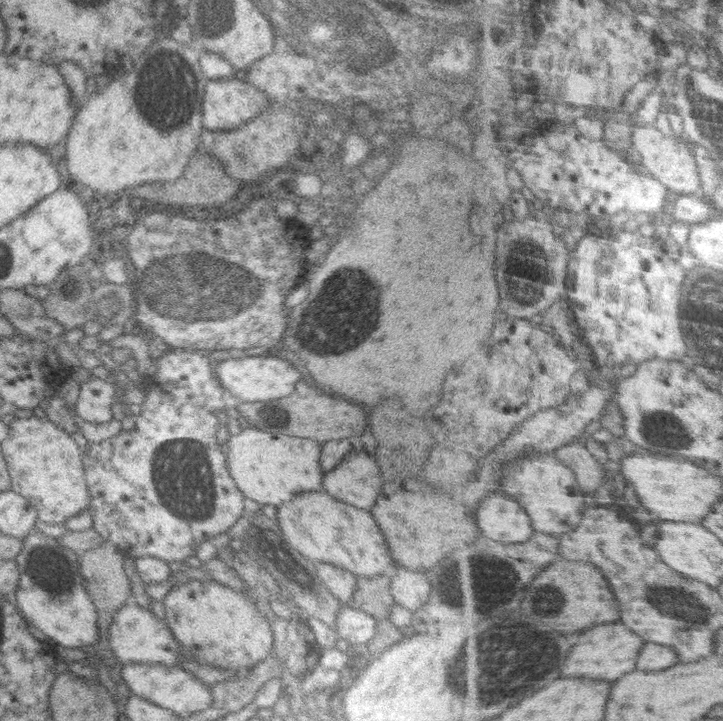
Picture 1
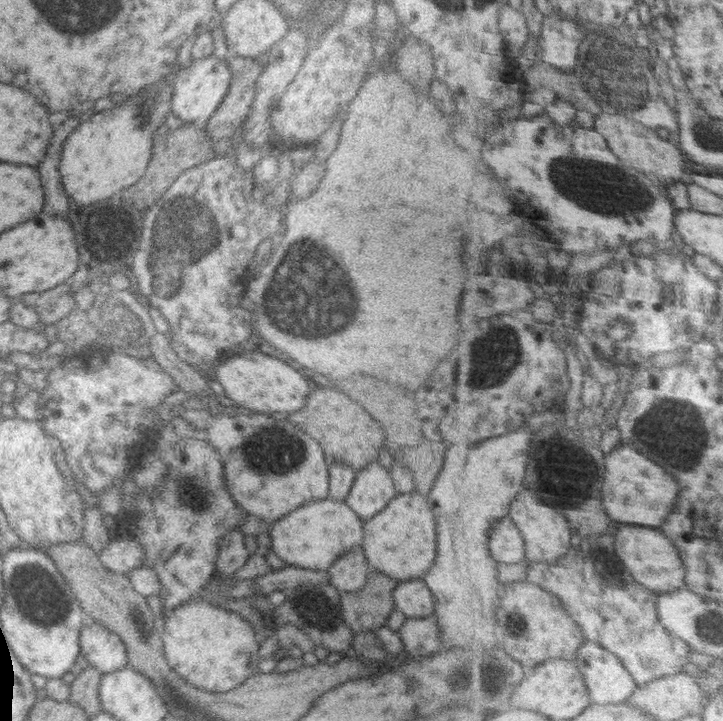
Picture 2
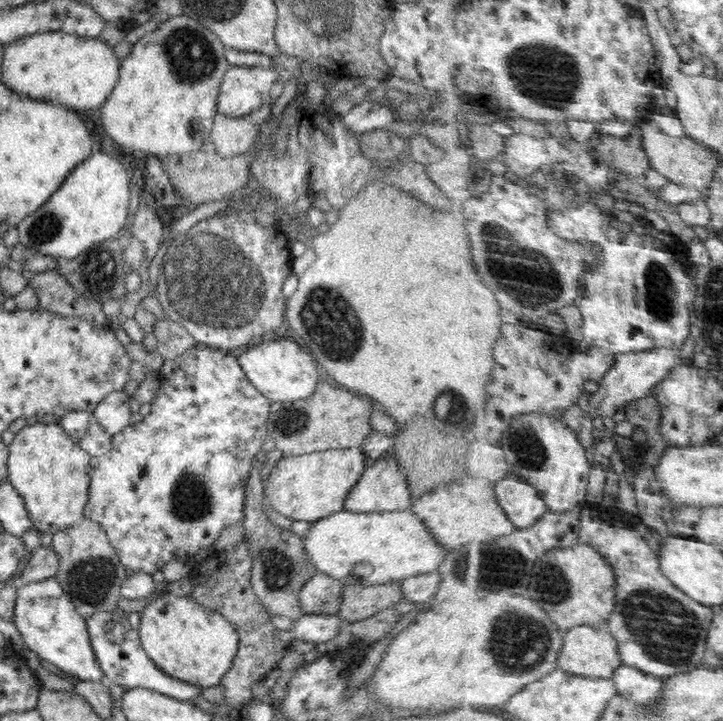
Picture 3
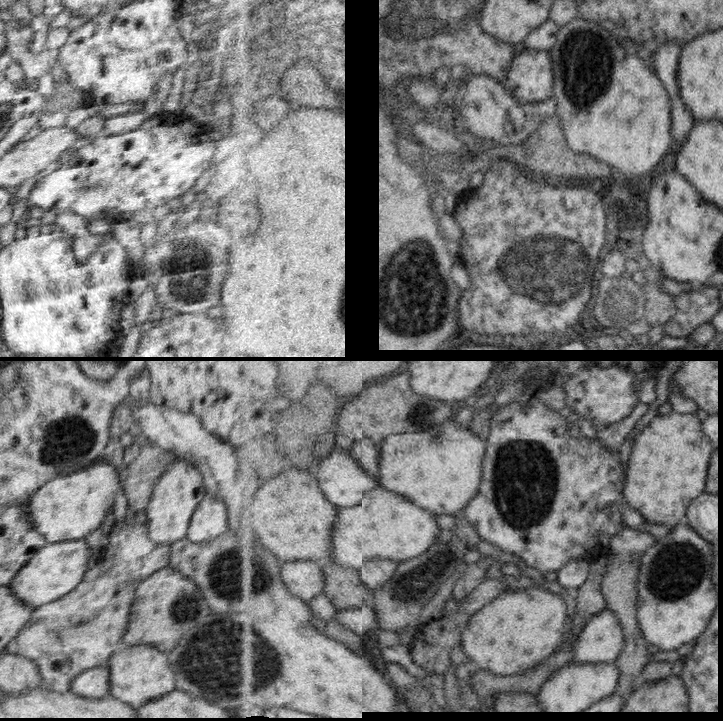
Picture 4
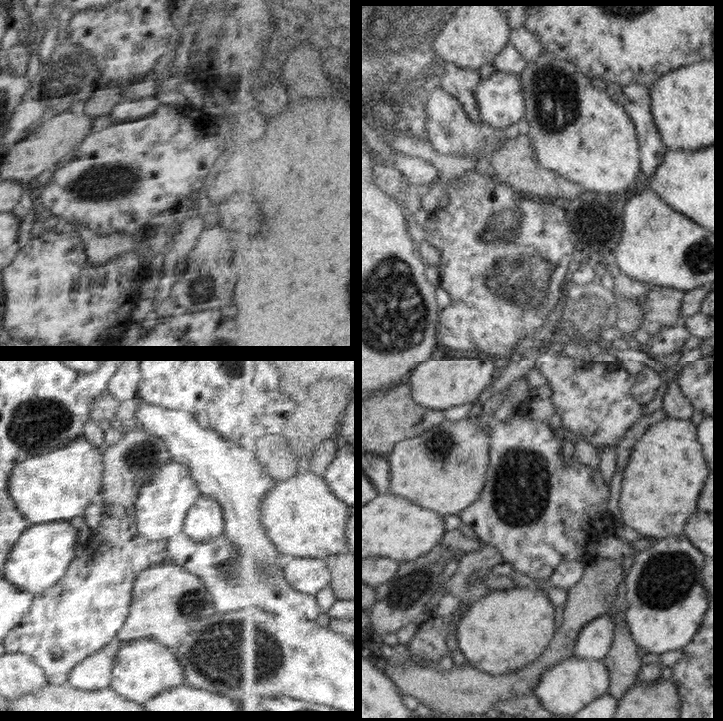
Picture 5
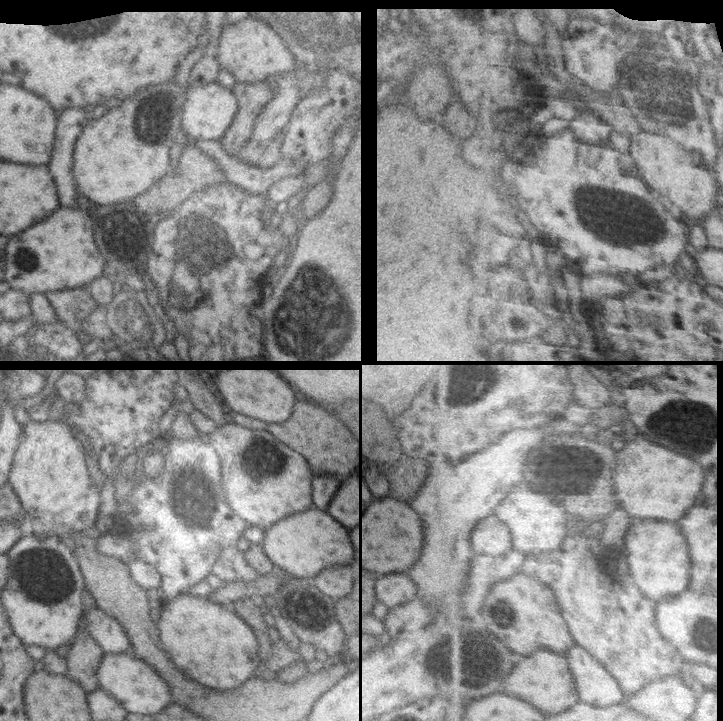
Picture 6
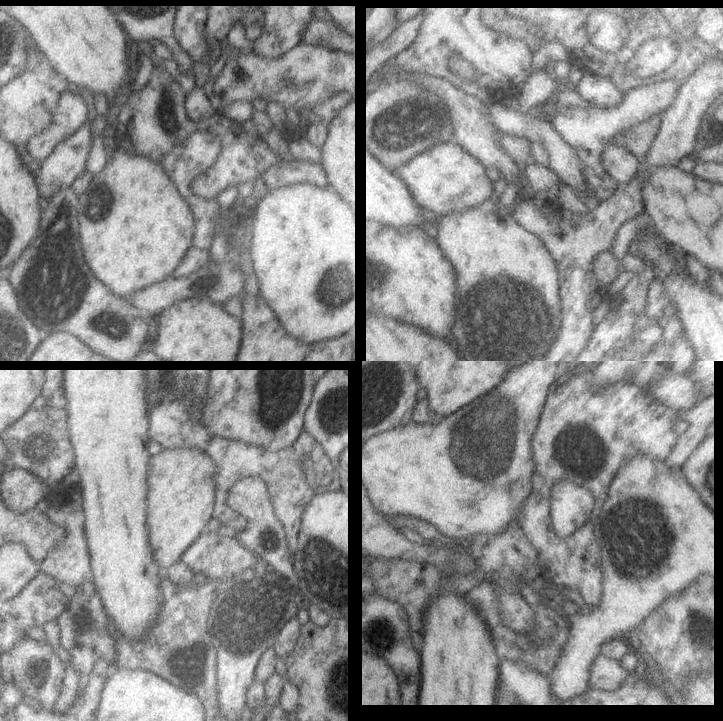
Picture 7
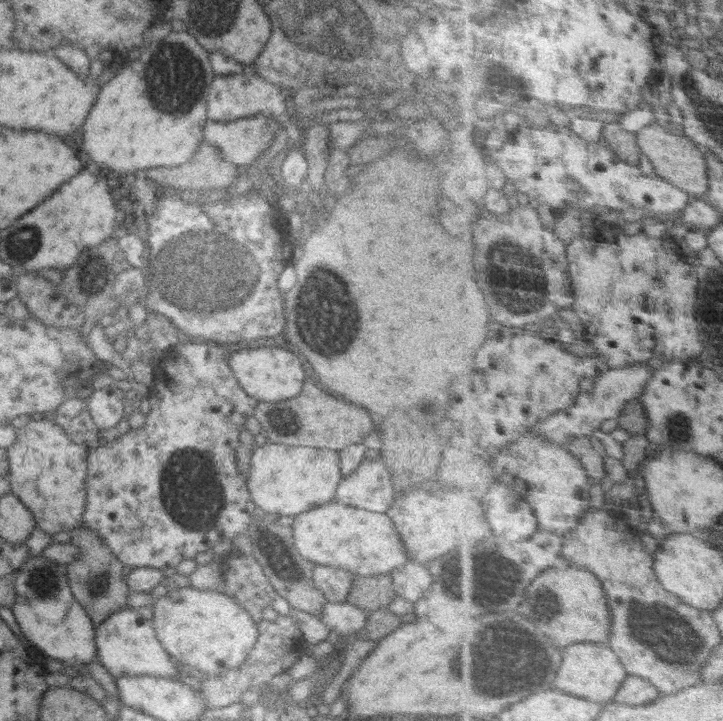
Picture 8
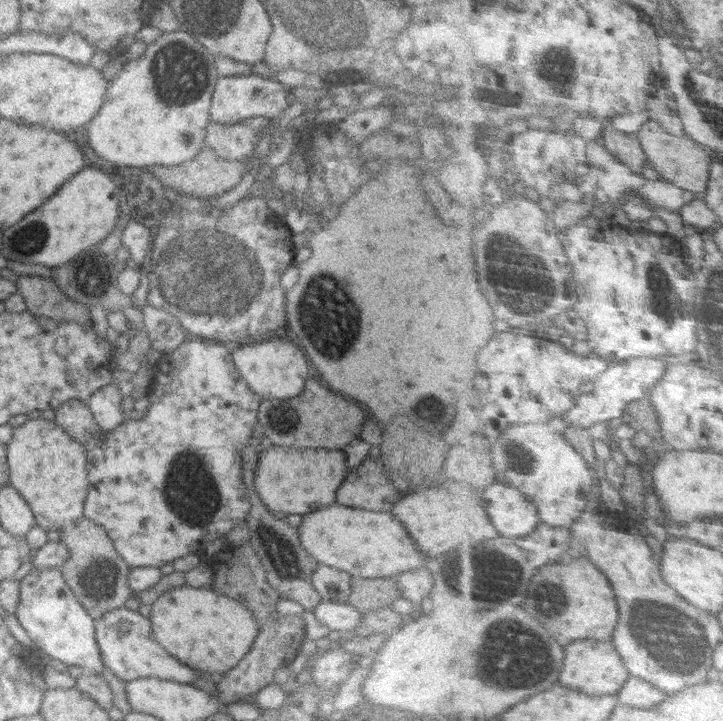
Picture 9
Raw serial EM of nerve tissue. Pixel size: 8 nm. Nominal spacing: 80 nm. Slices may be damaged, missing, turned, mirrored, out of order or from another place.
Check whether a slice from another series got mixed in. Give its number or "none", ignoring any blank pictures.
7

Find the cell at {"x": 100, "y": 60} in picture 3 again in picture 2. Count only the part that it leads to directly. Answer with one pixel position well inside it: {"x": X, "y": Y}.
{"x": 7, "y": 125}

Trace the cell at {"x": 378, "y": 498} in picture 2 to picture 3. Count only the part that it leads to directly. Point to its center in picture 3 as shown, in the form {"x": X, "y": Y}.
{"x": 381, "y": 487}

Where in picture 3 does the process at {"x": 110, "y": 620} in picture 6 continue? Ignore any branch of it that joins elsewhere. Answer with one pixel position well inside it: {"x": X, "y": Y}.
{"x": 129, "y": 665}

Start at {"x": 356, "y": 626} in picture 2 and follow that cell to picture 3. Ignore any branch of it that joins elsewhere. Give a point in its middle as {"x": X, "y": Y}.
{"x": 359, "y": 604}

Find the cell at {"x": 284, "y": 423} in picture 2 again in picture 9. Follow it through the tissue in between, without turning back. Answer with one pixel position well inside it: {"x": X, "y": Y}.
{"x": 296, "y": 482}

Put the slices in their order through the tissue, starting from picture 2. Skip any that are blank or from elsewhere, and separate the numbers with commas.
2, 6, 5, 4, 1, 8, 9, 3

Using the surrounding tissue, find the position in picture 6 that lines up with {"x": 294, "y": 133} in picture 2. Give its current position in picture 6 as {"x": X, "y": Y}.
{"x": 295, "y": 161}

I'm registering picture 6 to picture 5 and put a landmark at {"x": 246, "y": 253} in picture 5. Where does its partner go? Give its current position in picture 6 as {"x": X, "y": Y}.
{"x": 478, "y": 283}

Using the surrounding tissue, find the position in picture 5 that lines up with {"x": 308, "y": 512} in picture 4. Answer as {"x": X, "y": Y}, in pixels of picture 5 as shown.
{"x": 314, "y": 510}

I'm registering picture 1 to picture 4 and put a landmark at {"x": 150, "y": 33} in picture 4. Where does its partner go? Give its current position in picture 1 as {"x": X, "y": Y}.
{"x": 569, "y": 37}

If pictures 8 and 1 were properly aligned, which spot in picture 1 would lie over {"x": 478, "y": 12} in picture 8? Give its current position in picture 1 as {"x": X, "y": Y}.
{"x": 498, "y": 22}

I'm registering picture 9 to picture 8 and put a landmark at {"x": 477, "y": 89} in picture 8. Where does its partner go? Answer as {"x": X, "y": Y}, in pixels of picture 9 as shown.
{"x": 477, "y": 89}

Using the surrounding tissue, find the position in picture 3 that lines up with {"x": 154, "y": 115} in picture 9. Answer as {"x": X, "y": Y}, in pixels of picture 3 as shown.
{"x": 160, "y": 101}

